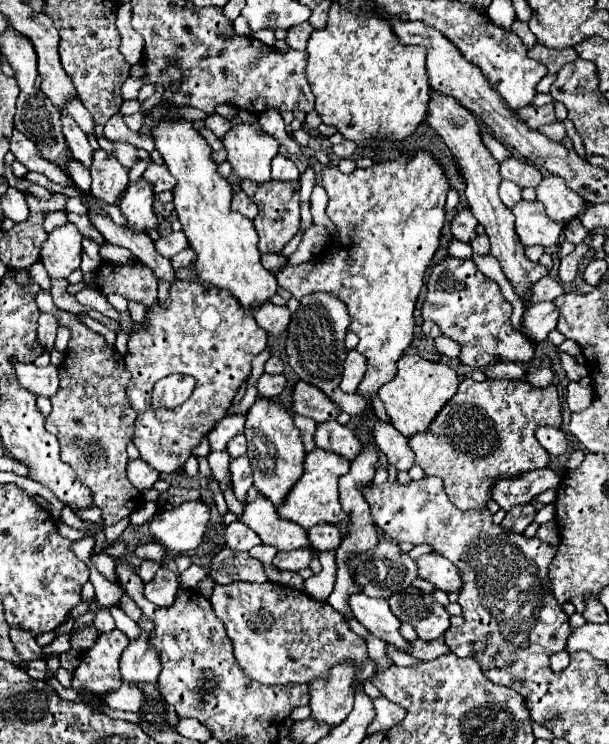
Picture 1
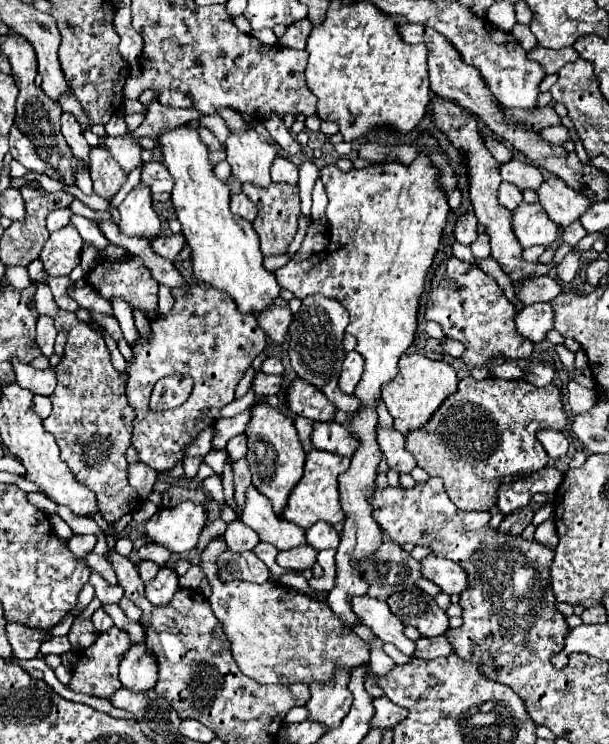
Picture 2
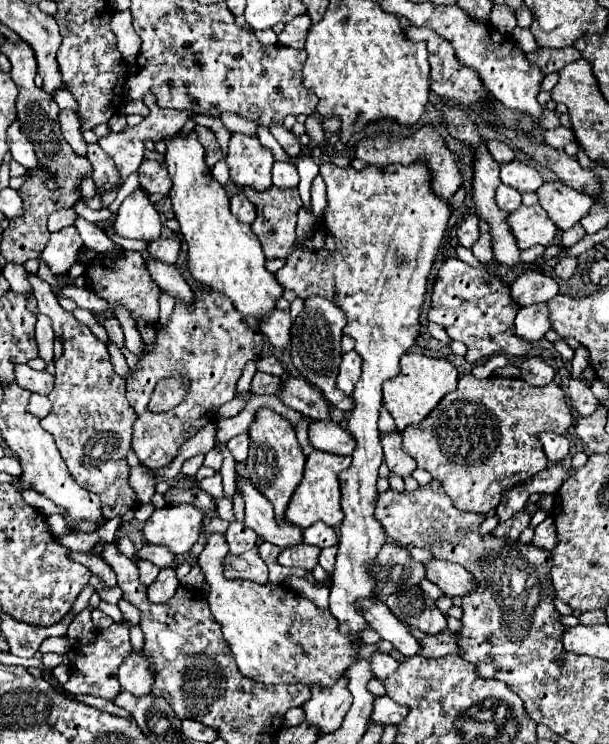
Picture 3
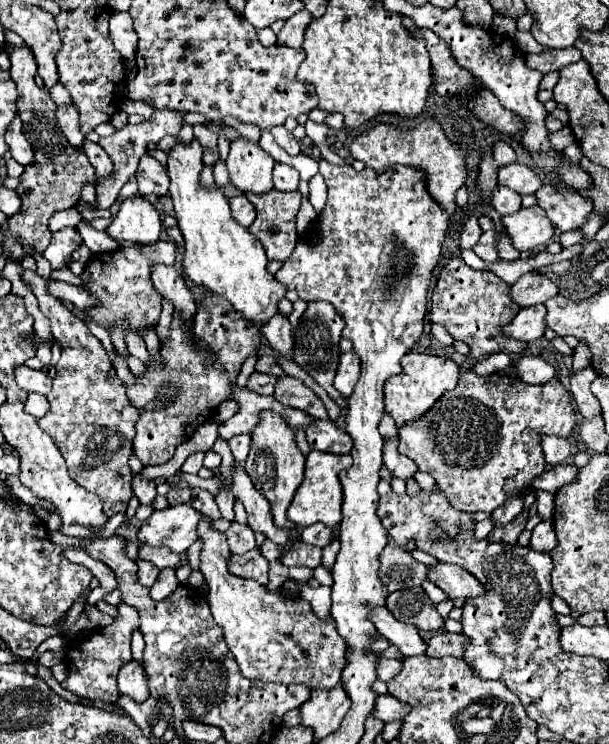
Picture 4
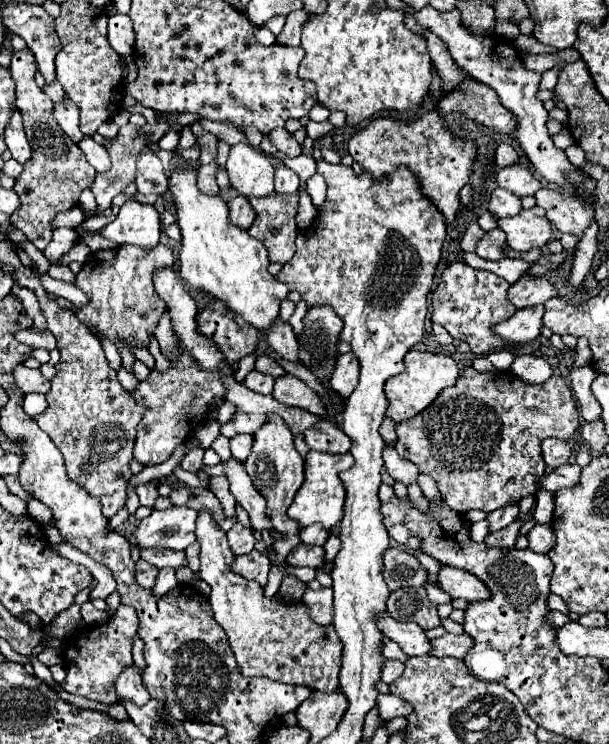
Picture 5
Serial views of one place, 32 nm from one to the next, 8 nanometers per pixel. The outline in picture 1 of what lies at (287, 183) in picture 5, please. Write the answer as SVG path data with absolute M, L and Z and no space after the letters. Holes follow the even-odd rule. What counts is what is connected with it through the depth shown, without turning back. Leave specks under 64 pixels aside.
M276 154L272 158L272 178L274 180L298 180L298 176L300 176L300 172L288 156Z

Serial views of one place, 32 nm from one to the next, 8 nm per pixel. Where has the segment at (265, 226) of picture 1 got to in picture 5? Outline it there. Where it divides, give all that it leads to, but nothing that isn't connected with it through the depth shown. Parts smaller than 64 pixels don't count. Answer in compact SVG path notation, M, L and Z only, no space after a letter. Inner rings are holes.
M272 192L272 196L252 196L250 200L256 210L256 220L248 232L266 246L270 262L286 264L294 256L294 238L298 232L294 216L298 212L298 198L298 192L288 196Z

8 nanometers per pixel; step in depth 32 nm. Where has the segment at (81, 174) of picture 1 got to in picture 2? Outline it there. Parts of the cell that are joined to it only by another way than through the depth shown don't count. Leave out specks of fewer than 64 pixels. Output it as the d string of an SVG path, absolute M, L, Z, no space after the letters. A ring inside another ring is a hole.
M80 170L76 172L76 186L86 192L86 194L92 194L92 180L90 180L90 170Z

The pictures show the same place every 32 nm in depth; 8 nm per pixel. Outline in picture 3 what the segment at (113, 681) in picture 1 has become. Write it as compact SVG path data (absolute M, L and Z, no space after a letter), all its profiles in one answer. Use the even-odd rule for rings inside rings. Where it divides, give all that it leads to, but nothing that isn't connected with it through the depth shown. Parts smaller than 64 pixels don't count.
M120 600L120 610L126 618L126 626L110 626L106 630L102 630L96 640L92 644L80 646L76 652L76 658L72 662L72 670L70 670L70 680L64 684L64 690L72 692L72 694L90 694L90 696L100 696L106 700L114 700L114 696L120 690L116 672L118 666L122 664L124 658L128 658L132 646L130 646L130 626L138 624L140 620L140 610L136 606L132 606L128 600Z

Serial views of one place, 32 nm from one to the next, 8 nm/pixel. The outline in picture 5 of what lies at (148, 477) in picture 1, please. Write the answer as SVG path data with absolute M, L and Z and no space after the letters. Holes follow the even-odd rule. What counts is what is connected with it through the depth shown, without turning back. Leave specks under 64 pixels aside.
M154 482L136 486L136 494L138 494L138 498L140 498L140 504L142 504L142 506L148 506L148 508L152 508L154 502L156 502L156 498L158 498L156 484L154 484Z

